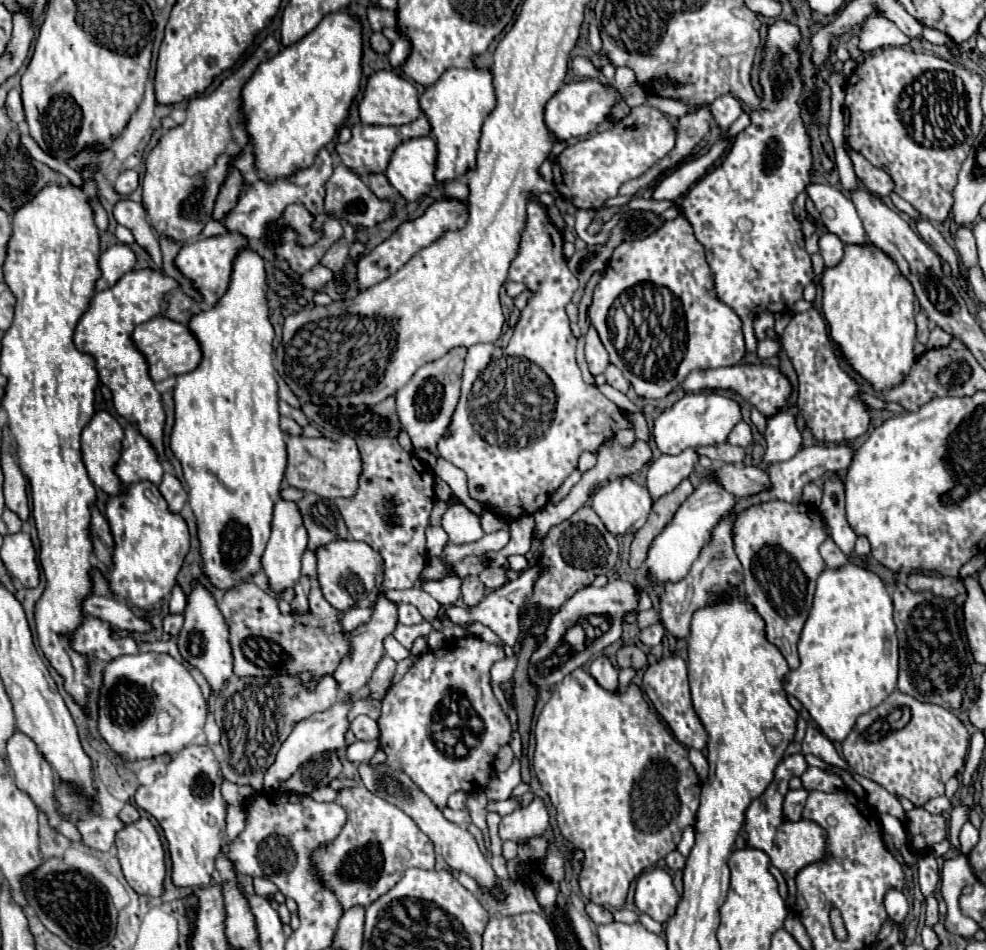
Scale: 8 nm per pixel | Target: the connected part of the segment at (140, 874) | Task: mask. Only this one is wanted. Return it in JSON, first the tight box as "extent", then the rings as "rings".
{"extent":[116,817,166,897],"rings":[[[140,817],[134,823],[124,825],[116,833],[116,849],[118,849],[118,859],[122,863],[122,871],[126,881],[136,893],[148,895],[148,897],[160,897],[162,895],[162,881],[166,875],[166,865],[164,865],[164,847],[158,837],[156,827],[150,823],[150,819]]]}

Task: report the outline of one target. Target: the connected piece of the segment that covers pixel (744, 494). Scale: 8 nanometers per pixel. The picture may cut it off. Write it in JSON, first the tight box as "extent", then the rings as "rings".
{"extent":[714,465,772,499],"rings":[[[722,465],[714,471],[724,485],[724,489],[738,499],[754,497],[772,487],[768,471],[754,465]]]}

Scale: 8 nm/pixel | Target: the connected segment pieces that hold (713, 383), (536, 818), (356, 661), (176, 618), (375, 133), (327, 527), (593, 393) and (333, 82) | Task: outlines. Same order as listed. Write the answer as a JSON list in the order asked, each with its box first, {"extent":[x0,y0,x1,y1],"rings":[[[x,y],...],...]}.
[{"extent":[680,365,790,417],"rings":[[[738,365],[738,367],[718,367],[718,369],[700,369],[692,371],[682,383],[680,389],[684,391],[700,391],[700,389],[734,389],[740,393],[752,407],[756,407],[764,417],[772,417],[780,409],[784,409],[786,399],[790,395],[788,379],[774,367],[760,367],[760,365]]]},{"extent":[498,795,550,843],"rings":[[[534,795],[534,799],[526,807],[516,809],[514,813],[502,817],[498,835],[502,841],[518,843],[520,839],[526,839],[526,837],[544,835],[548,825],[550,825],[548,803],[544,797]]]},{"extent":[332,593,396,699],"rings":[[[380,593],[378,599],[376,599],[376,607],[374,607],[372,619],[368,623],[360,625],[358,629],[354,629],[352,639],[350,639],[352,651],[332,675],[336,679],[336,683],[338,683],[338,689],[340,689],[344,699],[352,699],[368,683],[368,677],[372,677],[372,669],[376,669],[376,665],[380,663],[380,657],[386,655],[384,639],[394,631],[394,627],[396,627],[396,605],[390,603],[388,599],[384,599],[384,595]]]},{"extent":[164,613,184,637],"rings":[[[170,613],[164,619],[164,631],[170,633],[172,637],[176,637],[178,631],[180,631],[180,627],[182,627],[182,623],[184,623],[184,615],[182,613],[174,613],[174,615]]]},{"extent":[336,115,430,179],"rings":[[[420,115],[416,121],[408,123],[408,125],[400,125],[400,127],[380,127],[380,125],[362,125],[362,123],[356,123],[352,127],[352,139],[348,143],[336,143],[336,153],[340,157],[340,161],[350,169],[354,171],[358,177],[366,179],[374,173],[384,173],[386,167],[388,167],[388,161],[392,157],[392,151],[412,139],[412,137],[422,137],[422,135],[428,135],[430,133],[430,125],[426,121],[424,115]]]},{"extent":[296,493,348,551],"rings":[[[304,493],[304,497],[296,503],[304,527],[308,531],[308,549],[316,551],[318,547],[342,539],[348,539],[348,531],[344,525],[342,515],[336,509],[336,503],[330,499],[324,499],[316,493]]]},{"extent":[438,203,634,523],"rings":[[[530,203],[518,255],[510,263],[508,281],[526,283],[528,289],[534,291],[534,297],[522,309],[522,317],[516,323],[506,349],[498,345],[468,347],[466,367],[462,373],[462,395],[446,435],[438,441],[438,455],[466,473],[470,497],[508,523],[542,509],[550,501],[552,493],[576,469],[578,457],[584,451],[596,453],[596,449],[600,449],[604,441],[610,441],[616,431],[634,429],[628,411],[620,409],[596,387],[582,381],[574,359],[576,337],[570,331],[564,311],[566,303],[570,303],[578,289],[578,281],[566,265],[562,243],[562,233],[552,225],[546,209]]]},{"extent":[242,13,362,181],"rings":[[[350,13],[326,15],[312,33],[298,43],[284,47],[276,57],[258,65],[256,73],[244,85],[242,113],[246,117],[246,133],[254,147],[254,169],[260,181],[276,181],[280,177],[292,177],[300,169],[308,169],[314,163],[316,153],[328,145],[338,127],[348,117],[348,107],[360,87],[360,57],[362,57],[362,25]]]}]

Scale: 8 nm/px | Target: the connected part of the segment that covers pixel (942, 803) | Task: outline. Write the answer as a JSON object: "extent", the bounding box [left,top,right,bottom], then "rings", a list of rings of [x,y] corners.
{"extent":[923,797,952,815],"rings":[[[936,797],[936,799],[932,799],[932,801],[928,801],[926,805],[923,806],[928,813],[936,813],[936,815],[942,815],[942,813],[946,813],[952,805],[950,805],[950,801],[946,799],[946,797]]]}

